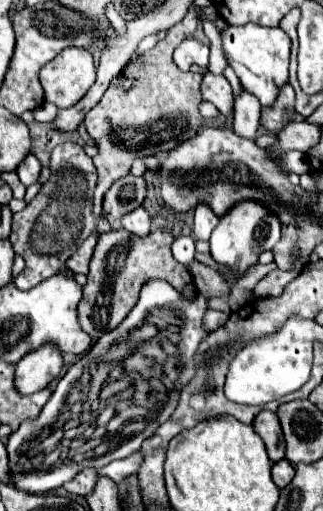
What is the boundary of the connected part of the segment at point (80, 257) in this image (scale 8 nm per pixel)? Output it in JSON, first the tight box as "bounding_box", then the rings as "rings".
{"bounding_box":[66,231,98,275],"rings":[[[94,231],[78,249],[76,253],[66,261],[68,269],[72,269],[74,273],[82,273],[82,275],[88,275],[88,263],[90,263],[90,257],[94,253],[94,245],[98,241],[98,231]]]}

